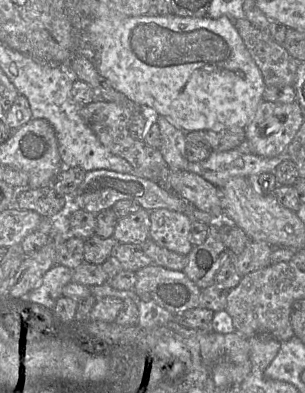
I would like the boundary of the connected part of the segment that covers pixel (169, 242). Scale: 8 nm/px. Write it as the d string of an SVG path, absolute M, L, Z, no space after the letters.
M158 208L149 211L149 238L175 253L185 255L191 251L190 242L192 217L188 212Z

